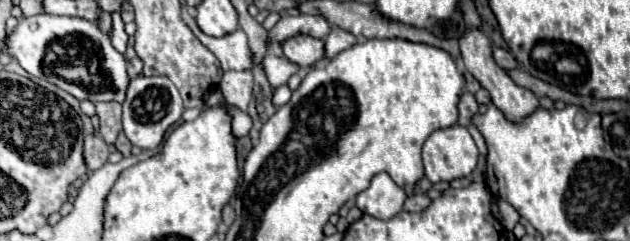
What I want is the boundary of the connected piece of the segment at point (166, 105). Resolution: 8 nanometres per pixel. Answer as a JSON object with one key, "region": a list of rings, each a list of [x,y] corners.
{"region":[[[135,77],[131,79],[123,101],[123,131],[133,145],[141,149],[155,149],[161,145],[165,131],[181,119],[183,111],[181,95],[167,77]]]}

